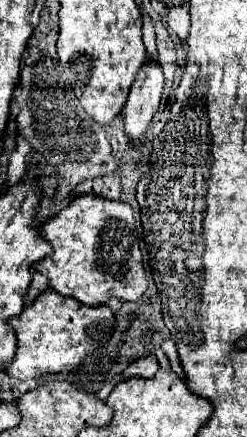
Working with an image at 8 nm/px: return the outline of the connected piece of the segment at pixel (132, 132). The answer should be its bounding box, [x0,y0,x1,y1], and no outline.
[124,60,164,144]

